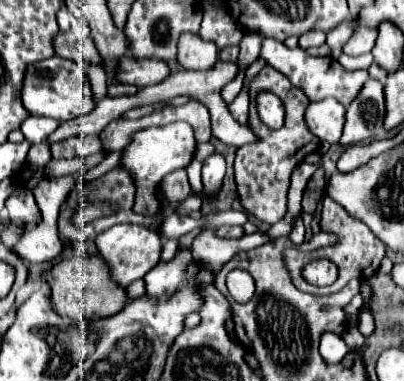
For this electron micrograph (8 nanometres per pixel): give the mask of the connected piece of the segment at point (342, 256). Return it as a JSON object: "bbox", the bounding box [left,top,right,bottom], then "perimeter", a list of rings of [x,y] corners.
{"bbox":[284,196,386,296],"perimeter":[[[326,196],[324,202],[322,202],[322,220],[320,220],[320,226],[322,226],[322,230],[334,232],[334,234],[340,236],[340,242],[338,242],[336,246],[320,248],[320,250],[314,252],[314,254],[318,254],[318,258],[328,258],[328,260],[332,260],[332,262],[338,266],[338,280],[336,280],[332,286],[324,286],[324,288],[308,284],[306,280],[302,280],[302,258],[296,256],[296,254],[302,254],[302,252],[288,250],[288,252],[286,252],[288,256],[284,254],[284,260],[286,260],[286,266],[288,266],[290,274],[292,274],[292,280],[294,280],[294,284],[298,286],[298,290],[310,292],[310,294],[318,294],[318,296],[334,294],[334,292],[338,292],[340,288],[344,288],[346,282],[350,282],[352,278],[366,280],[366,278],[370,278],[370,276],[376,274],[376,270],[378,270],[378,266],[380,266],[380,262],[382,262],[384,254],[386,254],[386,246],[384,246],[384,242],[380,242],[380,240],[372,234],[372,230],[370,230],[362,220],[354,218],[354,216],[348,214],[342,206],[338,206],[338,202],[334,202],[330,196]]]}

